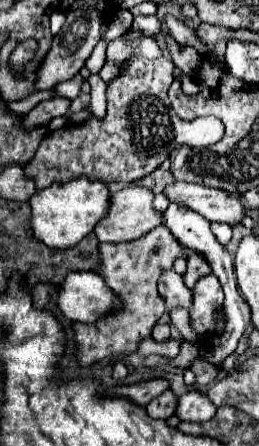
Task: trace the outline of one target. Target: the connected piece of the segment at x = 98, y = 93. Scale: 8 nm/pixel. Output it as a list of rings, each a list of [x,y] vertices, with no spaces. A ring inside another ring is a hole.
[[[93,73],[89,75],[89,85],[91,85],[91,109],[93,109],[93,115],[99,119],[105,115],[105,81]]]

